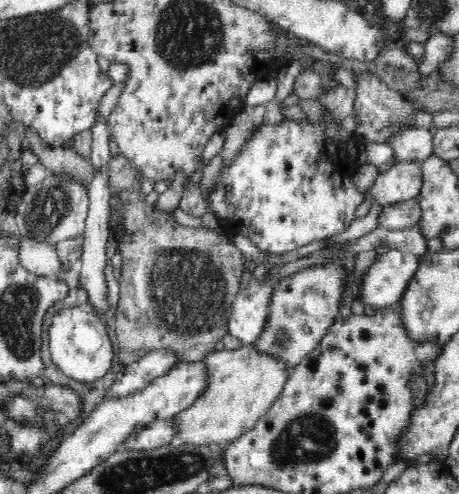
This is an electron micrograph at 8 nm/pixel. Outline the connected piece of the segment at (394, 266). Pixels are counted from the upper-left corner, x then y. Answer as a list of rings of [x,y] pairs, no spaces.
[[[396,249],[388,251],[377,256],[361,280],[358,299],[366,306],[383,307],[400,303],[420,267],[422,258],[418,255]]]

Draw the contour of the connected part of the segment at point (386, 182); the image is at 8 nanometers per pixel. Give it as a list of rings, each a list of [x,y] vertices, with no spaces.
[[[397,161],[376,177],[370,195],[386,208],[388,205],[416,199],[422,191],[423,182],[421,163]]]

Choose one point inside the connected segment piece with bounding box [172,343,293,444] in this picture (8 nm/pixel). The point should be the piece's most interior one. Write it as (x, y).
(244, 383)

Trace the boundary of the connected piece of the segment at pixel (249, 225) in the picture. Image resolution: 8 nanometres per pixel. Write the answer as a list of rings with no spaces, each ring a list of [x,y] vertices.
[[[285,117],[278,124],[264,123],[260,132],[254,131],[242,146],[240,158],[232,162],[228,168],[223,168],[220,182],[214,186],[215,190],[211,193],[212,214],[216,214],[216,217],[223,221],[220,223],[222,228],[232,235],[242,235],[250,239],[260,250],[278,255],[344,232],[355,220],[355,211],[365,200],[365,196],[356,191],[352,182],[354,168],[358,165],[355,158],[348,154],[347,145],[338,148],[338,152],[342,152],[348,162],[344,164],[322,162],[322,146],[324,146],[322,142],[326,140],[330,144],[328,137],[322,122],[319,124],[298,122]]]

